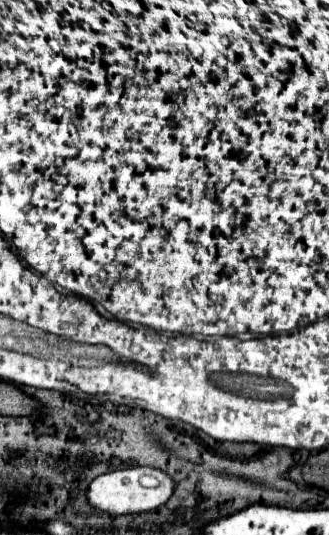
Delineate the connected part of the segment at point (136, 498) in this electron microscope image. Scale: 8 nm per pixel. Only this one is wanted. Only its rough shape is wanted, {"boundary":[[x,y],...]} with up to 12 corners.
{"boundary":[[158,467],[96,477],[92,507],[114,515],[162,507],[176,483]]}

